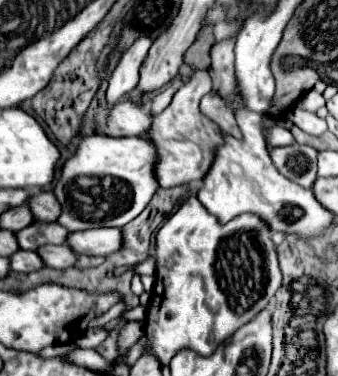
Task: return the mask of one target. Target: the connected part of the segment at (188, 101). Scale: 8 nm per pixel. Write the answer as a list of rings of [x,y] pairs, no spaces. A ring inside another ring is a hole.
[[[206,26],[204,32],[200,32],[198,40],[194,46],[186,52],[186,62],[196,64],[196,72],[192,74],[192,80],[186,82],[172,98],[170,106],[160,112],[154,118],[152,130],[148,136],[152,142],[156,142],[156,148],[160,150],[160,162],[156,164],[156,176],[160,178],[162,188],[172,188],[172,186],[182,186],[186,182],[194,180],[204,180],[204,174],[208,174],[212,166],[212,158],[216,158],[218,146],[224,142],[224,130],[212,122],[208,116],[204,116],[198,108],[198,96],[204,96],[212,90],[212,80],[210,80],[210,46],[214,44],[214,34],[212,28]]]

